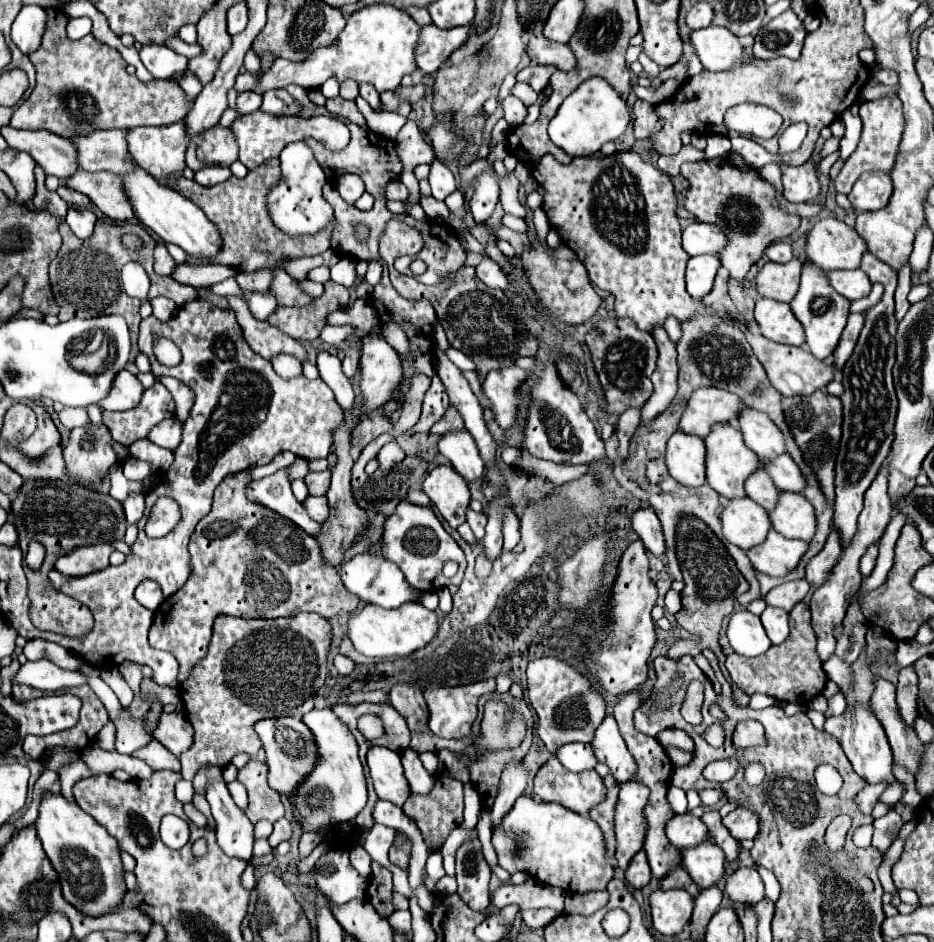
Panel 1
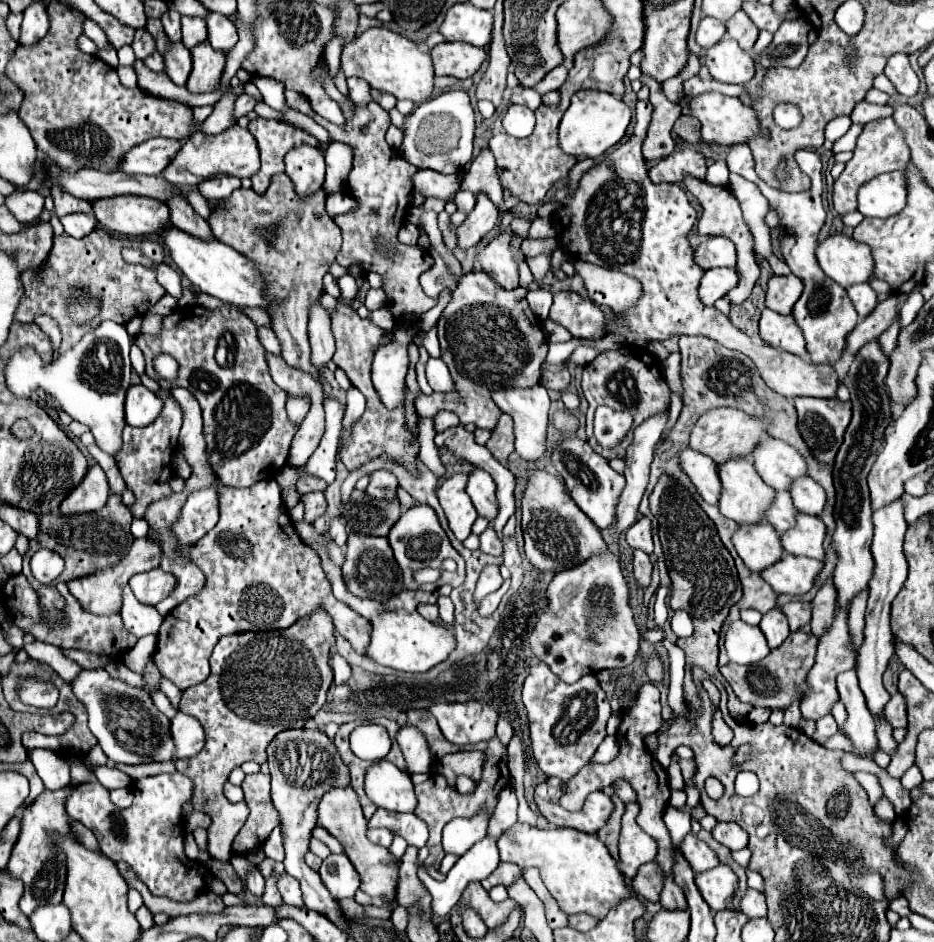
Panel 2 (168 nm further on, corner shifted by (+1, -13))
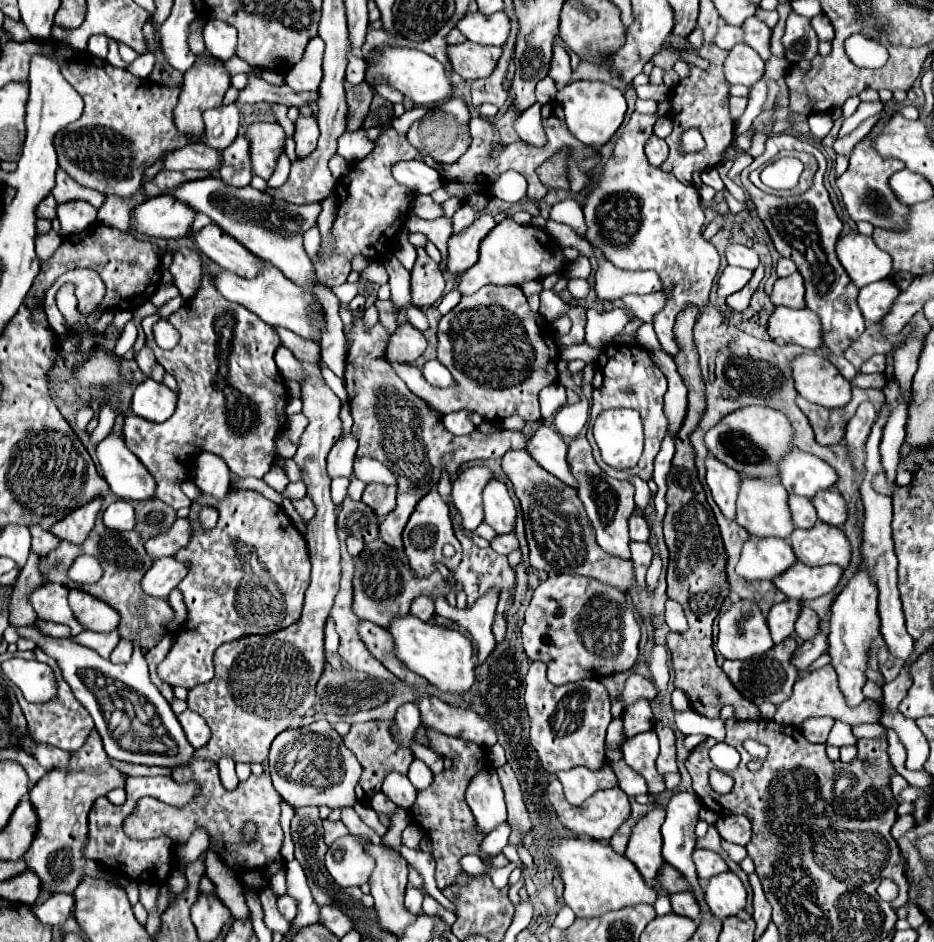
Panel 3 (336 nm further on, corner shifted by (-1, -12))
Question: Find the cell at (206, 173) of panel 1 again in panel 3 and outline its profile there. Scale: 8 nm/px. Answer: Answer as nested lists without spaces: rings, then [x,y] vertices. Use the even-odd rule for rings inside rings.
[[[240,135],[236,141],[222,151],[224,165],[220,171],[220,179],[232,187],[246,187],[250,185],[254,173],[248,159],[248,137]]]

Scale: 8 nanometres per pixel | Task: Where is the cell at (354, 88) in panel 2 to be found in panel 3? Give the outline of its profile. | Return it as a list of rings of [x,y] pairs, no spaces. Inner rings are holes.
[[[348,53],[348,67],[346,67],[346,79],[350,83],[362,83],[364,81],[364,73],[366,73],[366,61],[360,57],[354,57],[352,53]]]

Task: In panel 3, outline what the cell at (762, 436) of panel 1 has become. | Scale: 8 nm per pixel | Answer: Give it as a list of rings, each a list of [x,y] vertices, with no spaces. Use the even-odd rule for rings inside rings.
[[[792,449],[780,461],[780,477],[788,493],[804,495],[808,499],[822,489],[834,487],[838,481],[836,471],[826,461],[800,449]]]

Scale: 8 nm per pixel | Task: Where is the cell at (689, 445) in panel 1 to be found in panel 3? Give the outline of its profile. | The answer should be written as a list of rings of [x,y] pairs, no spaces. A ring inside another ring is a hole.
[[[706,457],[706,481],[722,515],[726,519],[734,519],[736,499],[740,491],[738,471],[732,471],[732,467],[716,461],[714,457]]]

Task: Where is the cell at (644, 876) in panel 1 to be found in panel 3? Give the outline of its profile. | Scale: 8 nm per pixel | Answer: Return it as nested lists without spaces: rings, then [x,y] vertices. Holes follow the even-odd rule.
[[[664,865],[660,875],[658,875],[660,885],[664,887],[664,891],[668,893],[678,893],[678,891],[692,891],[692,887],[688,887],[688,881],[680,875],[680,871],[676,871],[672,865]]]

